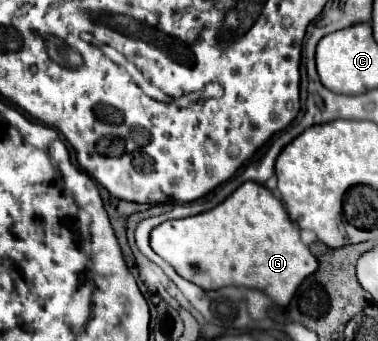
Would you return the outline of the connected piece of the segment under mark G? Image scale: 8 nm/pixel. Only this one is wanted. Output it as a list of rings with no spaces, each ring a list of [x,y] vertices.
[[[244,182],[224,202],[220,202],[216,208],[212,208],[208,212],[180,218],[180,220],[162,222],[160,226],[156,226],[152,230],[150,246],[182,278],[198,284],[202,290],[218,290],[224,286],[256,288],[256,290],[262,290],[264,294],[268,294],[280,306],[286,306],[292,300],[296,288],[302,284],[302,280],[318,268],[314,254],[300,240],[300,230],[288,218],[282,202],[268,188],[264,188],[258,182]]]

